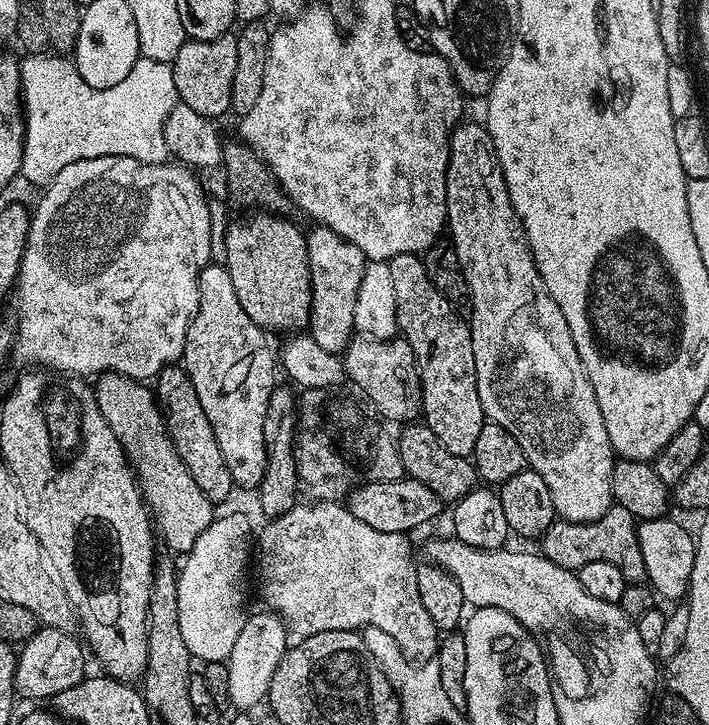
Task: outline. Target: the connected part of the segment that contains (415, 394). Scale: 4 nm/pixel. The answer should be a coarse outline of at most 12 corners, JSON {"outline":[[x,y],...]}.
{"outline":[[363,335],[344,375],[396,426],[419,421],[420,372],[407,346]]}

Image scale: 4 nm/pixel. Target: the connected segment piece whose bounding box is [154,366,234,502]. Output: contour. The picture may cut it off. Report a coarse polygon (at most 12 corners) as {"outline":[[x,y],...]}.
{"outline":[[183,367],[154,380],[164,430],[206,498],[234,492]]}

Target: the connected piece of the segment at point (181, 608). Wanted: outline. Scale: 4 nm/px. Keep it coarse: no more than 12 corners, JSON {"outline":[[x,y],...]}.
{"outline":[[217,515],[178,568],[178,626],[227,661],[246,619],[252,528]]}

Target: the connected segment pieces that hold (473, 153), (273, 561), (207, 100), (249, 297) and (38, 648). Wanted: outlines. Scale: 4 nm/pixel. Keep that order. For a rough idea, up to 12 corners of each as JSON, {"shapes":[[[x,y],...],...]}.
{"shapes":[[[483,123],[457,124],[446,232],[484,415],[559,519],[614,453]],[[334,500],[260,532],[260,596],[293,637],[442,639],[405,533]],[[236,37],[187,39],[171,60],[179,103],[229,115]],[[236,220],[224,269],[265,333],[308,327],[301,225]],[[40,626],[16,658],[17,697],[48,702],[84,680],[86,648]]]}

